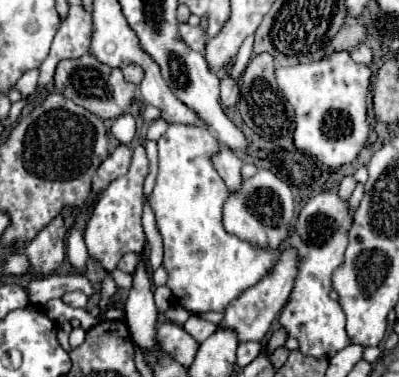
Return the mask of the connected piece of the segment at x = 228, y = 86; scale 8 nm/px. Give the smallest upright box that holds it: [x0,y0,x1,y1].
[221,76,239,108]

